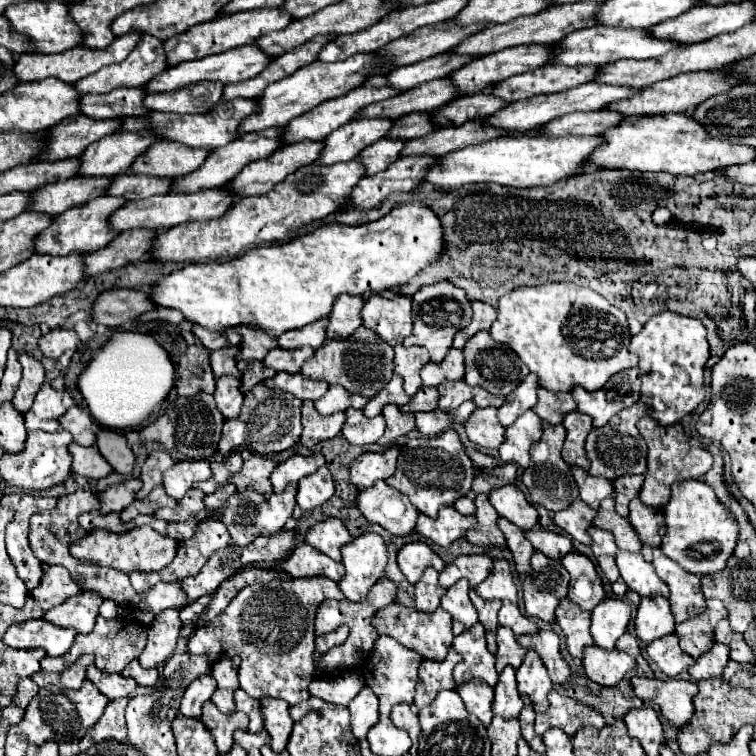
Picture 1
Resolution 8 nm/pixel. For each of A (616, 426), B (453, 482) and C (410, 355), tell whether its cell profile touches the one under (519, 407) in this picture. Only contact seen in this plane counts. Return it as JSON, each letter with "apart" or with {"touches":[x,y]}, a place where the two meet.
{"A":"apart","B":"apart","C":"apart"}

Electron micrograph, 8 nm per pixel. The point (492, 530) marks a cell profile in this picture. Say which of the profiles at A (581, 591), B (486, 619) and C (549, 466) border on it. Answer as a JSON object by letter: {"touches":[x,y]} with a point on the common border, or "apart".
{"A":"apart","B":"apart","C":"apart"}

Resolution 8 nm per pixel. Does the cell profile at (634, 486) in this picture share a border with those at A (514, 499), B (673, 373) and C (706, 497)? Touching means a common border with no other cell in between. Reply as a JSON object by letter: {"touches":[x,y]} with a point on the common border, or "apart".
{"A":"apart","B":"apart","C":"apart"}

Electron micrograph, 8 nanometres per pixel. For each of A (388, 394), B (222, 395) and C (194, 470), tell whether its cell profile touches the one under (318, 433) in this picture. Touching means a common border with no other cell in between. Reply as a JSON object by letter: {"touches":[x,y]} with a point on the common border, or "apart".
{"A":"apart","B":"apart","C":"apart"}

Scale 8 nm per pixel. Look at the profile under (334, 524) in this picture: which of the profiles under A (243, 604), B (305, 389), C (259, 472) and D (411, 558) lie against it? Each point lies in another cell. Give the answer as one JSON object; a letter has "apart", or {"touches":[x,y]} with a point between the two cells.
{"A":"apart","B":"apart","C":"apart","D":"apart"}

